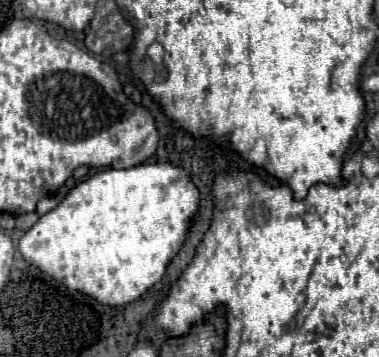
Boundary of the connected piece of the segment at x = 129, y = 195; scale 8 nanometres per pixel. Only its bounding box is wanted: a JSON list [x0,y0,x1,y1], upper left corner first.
[18,162,200,306]

